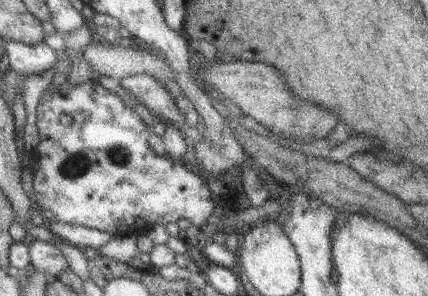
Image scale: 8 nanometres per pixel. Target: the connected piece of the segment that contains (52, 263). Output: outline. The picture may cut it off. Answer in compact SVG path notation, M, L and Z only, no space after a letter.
M34 239L28 246L30 248L31 265L45 273L50 279L56 280L65 269L70 269L67 258L61 254L61 250L52 242Z

